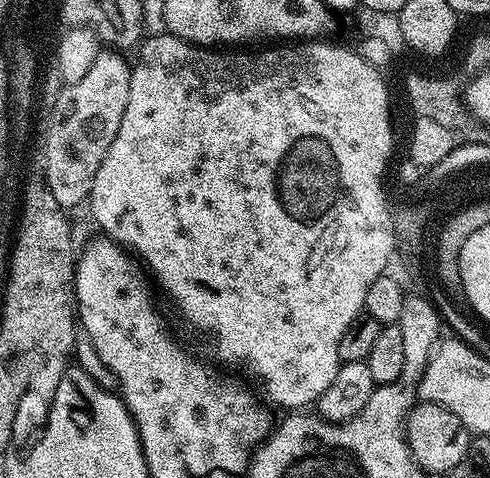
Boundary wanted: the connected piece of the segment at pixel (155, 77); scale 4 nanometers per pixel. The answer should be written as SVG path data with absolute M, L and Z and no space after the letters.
M153 34L153 35L150 35L150 36L149 36L149 37L148 37L148 39L146 39L146 40L145 40L145 41L144 41L144 43L142 43L142 44L141 44L141 45L140 45L140 48L139 48L139 53L140 53L140 52L141 52L141 57L139 57L139 58L138 58L138 60L137 60L137 64L136 64L136 60L135 60L135 63L134 63L134 64L133 64L133 65L132 65L132 70L133 70L133 73L132 73L132 74L131 74L131 90L130 90L130 92L129 92L129 93L127 93L127 110L123 110L123 122L121 122L121 123L120 123L120 124L119 124L119 134L117 134L117 135L116 135L116 136L115 136L115 142L111 142L111 150L107 150L107 158L103 158L103 166L99 166L99 171L98 171L98 173L96 173L96 174L95 174L95 182L91 182L91 190L90 190L90 191L89 191L89 198L88 198L88 201L87 201L87 209L88 209L88 208L89 208L89 212L90 212L90 214L91 214L91 215L93 215L93 220L94 220L94 222L95 222L95 223L97 223L97 224L98 224L98 226L99 226L99 227L101 227L101 228L102 228L102 230L103 230L103 231L105 231L105 232L102 232L102 233L104 233L104 235L105 235L105 236L106 236L106 237L108 237L108 239L110 239L110 240L112 240L112 241L113 241L113 243L114 243L114 244L119 244L119 245L121 245L121 247L122 247L122 248L124 248L124 249L126 249L126 250L128 250L128 251L129 251L129 252L130 252L130 253L132 253L132 255L133 255L133 256L134 256L134 257L136 257L136 259L137 259L137 260L138 260L138 261L140 261L140 263L141 263L141 264L142 264L142 265L144 265L144 267L145 267L145 268L146 268L146 269L147 269L147 272L148 272L148 275L149 275L149 276L150 276L150 277L152 277L152 279L153 279L153 276L154 276L154 278L155 278L155 279L157 279L157 284L158 284L158 286L159 286L159 287L161 287L161 288L162 288L162 290L163 290L163 291L165 291L165 292L166 292L166 294L167 294L167 295L169 295L169 300L170 300L170 302L171 302L171 303L173 303L173 304L174 304L174 306L175 306L175 307L177 307L177 312L178 312L178 314L179 314L179 315L181 315L181 316L182 316L182 318L183 318L183 319L185 319L185 320L186 320L186 322L187 322L187 323L189 323L189 324L190 324L190 326L191 326L191 327L193 327L193 328L198 328L198 330L199 330L199 331L201 331L201 332L206 332L206 334L207 334L207 335L209 335L209 336L210 336L210 338L211 338L211 339L213 339L213 348L214 348L214 350L215 350L215 351L217 351L217 356L218 356L218 358L219 358L219 359L221 359L221 360L222 360L222 362L223 362L223 363L225 363L225 364L234 364L234 366L235 366L235 367L237 367L237 368L246 368L246 370L247 370L247 371L249 371L249 372L250 372L250 374L251 374L251 375L253 375L253 376L254 376L254 378L255 378L255 379L257 379L257 380L261 380L261 388L262 388L262 390L263 390L263 391L265 391L265 396L266 396L266 398L267 398L267 399L269 399L269 400L270 400L270 402L269 402L269 401L268 401L268 403L269 403L269 404L270 404L270 405L272 405L272 407L273 407L273 408L274 408L274 409L276 409L276 408L275 408L275 407L277 407L277 408L289 408L289 409L285 409L285 410L305 410L305 409L308 409L308 408L305 408L305 407L307 407L307 406L308 406L308 404L309 404L309 407L310 407L310 406L313 406L313 405L316 405L316 403L317 403L317 399L319 399L319 397L320 397L320 396L321 396L321 395L322 395L322 394L323 394L323 390L327 390L327 386L331 386L331 382L332 382L332 381L333 381L333 379L335 379L335 374L336 374L336 373L337 373L337 371L338 371L338 370L339 370L339 369L341 369L341 366L342 366L342 363L341 363L341 359L340 359L340 358L339 358L339 341L341 341L341 339L343 339L343 334L347 334L347 330L348 330L348 329L349 329L349 328L350 328L350 327L351 327L351 325L352 325L352 324L354 324L354 323L355 323L355 321L357 321L357 320L358 320L358 318L359 318L359 317L360 317L360 316L361 316L361 315L362 315L362 312L363 312L363 309L364 309L364 306L365 306L365 299L366 299L366 298L367 298L367 290L371 290L371 282L375 282L375 278L379 278L379 277L380 277L380 276L383 276L383 275L386 275L386 272L387 272L387 269L388 269L388 268L385 268L385 267L387 267L387 266L388 266L388 264L389 264L389 259L391 259L391 258L392 258L392 260L393 260L393 259L394 259L394 256L395 256L395 246L396 246L396 240L395 240L395 234L394 234L394 233L393 233L393 226L392 226L392 218L393 218L393 213L392 213L392 211L391 211L391 204L388 204L388 202L387 202L387 201L385 201L385 184L384 184L384 182L383 182L383 181L381 181L381 179L383 179L383 178L384 178L384 176L385 176L385 167L387 167L387 166L388 166L388 164L389 164L389 155L391 155L391 154L392 154L392 152L393 152L393 120L392 120L392 118L391 118L391 117L389 117L389 88L388 88L388 86L387 86L387 85L385 85L385 80L384 80L384 78L383 78L383 77L381 77L381 76L380 76L380 74L382 74L382 73L381 73L381 72L380 72L380 71L379 71L379 68L378 68L378 67L377 67L377 66L375 66L375 65L373 65L373 64L369 64L369 63L368 63L368 61L366 61L366 60L365 60L365 59L364 59L364 57L363 57L363 56L362 56L362 55L361 55L361 54L360 54L360 52L359 52L359 51L357 51L357 50L354 50L354 49L353 49L353 48L352 48L352 47L351 47L351 49L349 49L349 48L339 48L339 47L337 47L337 46L335 46L335 45L333 45L333 44L325 44L325 43L329 43L329 42L322 42L322 41L321 41L321 40L320 40L320 39L315 39L315 40L310 40L310 41L308 41L308 42L289 42L289 43L286 43L286 44L285 44L285 45L284 45L284 46L269 46L269 47L266 47L266 48L269 48L269 49L267 49L267 50L266 50L266 52L249 52L249 51L253 51L253 50L214 50L214 49L213 49L213 48L203 48L203 47L200 47L200 46L198 46L198 45L195 45L195 44L188 44L188 42L186 42L186 40L180 40L180 38L179 38L179 37L177 37L177 36L171 36L171 35L168 35L168 34Z

